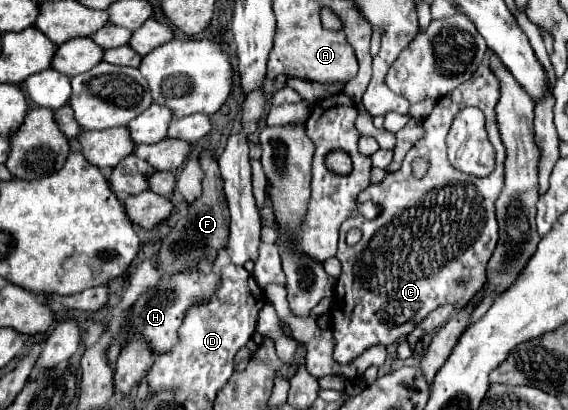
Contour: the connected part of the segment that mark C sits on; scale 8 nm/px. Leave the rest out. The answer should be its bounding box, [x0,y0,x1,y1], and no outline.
[330,59,504,364]

